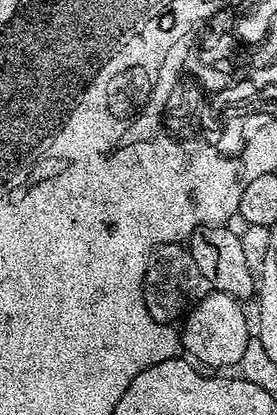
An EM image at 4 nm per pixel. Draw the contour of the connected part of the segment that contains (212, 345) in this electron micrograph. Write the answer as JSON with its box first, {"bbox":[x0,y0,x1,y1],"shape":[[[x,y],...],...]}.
{"bbox":[179,290,248,370],"shape":[[[219,290],[209,293],[187,309],[183,317],[184,328],[179,329],[180,342],[183,351],[193,361],[201,365],[213,364],[216,367],[213,369],[224,370],[227,364],[236,364],[244,356],[244,347],[248,344],[248,320],[244,317],[243,306],[236,301],[239,299],[233,293]]]}

